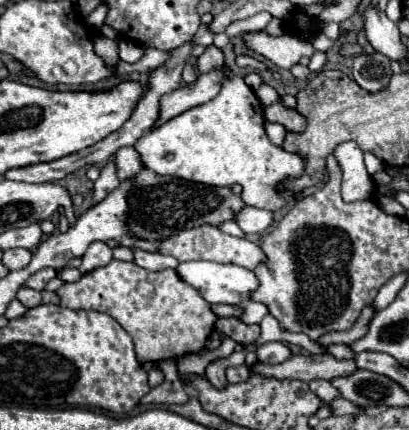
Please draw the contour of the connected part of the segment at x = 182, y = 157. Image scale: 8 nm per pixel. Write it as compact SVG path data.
M209 45L205 47L203 55L197 57L197 71L199 73L209 73L213 69L223 71L225 81L221 85L221 93L211 99L209 103L203 103L199 107L193 107L171 121L159 125L157 129L147 131L137 143L135 149L141 155L141 161L145 167L153 169L159 175L173 175L179 179L187 179L193 183L203 183L211 187L231 187L231 185L241 185L241 199L245 205L257 207L257 209L267 209L267 211L277 211L285 205L291 205L295 201L293 191L281 191L281 183L287 179L297 179L303 169L305 169L305 157L299 153L289 153L283 147L277 147L269 141L265 135L263 127L263 107L255 95L255 91L237 75L231 73L231 69L225 65L225 55L219 47Z

